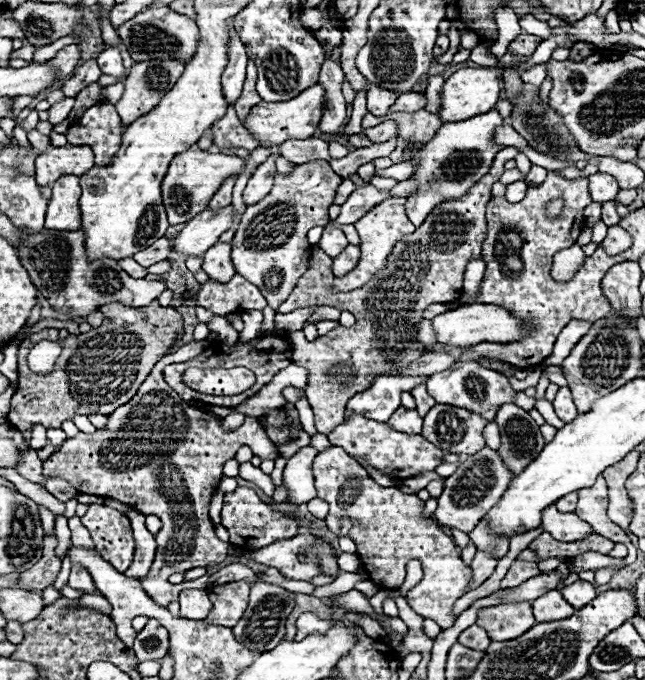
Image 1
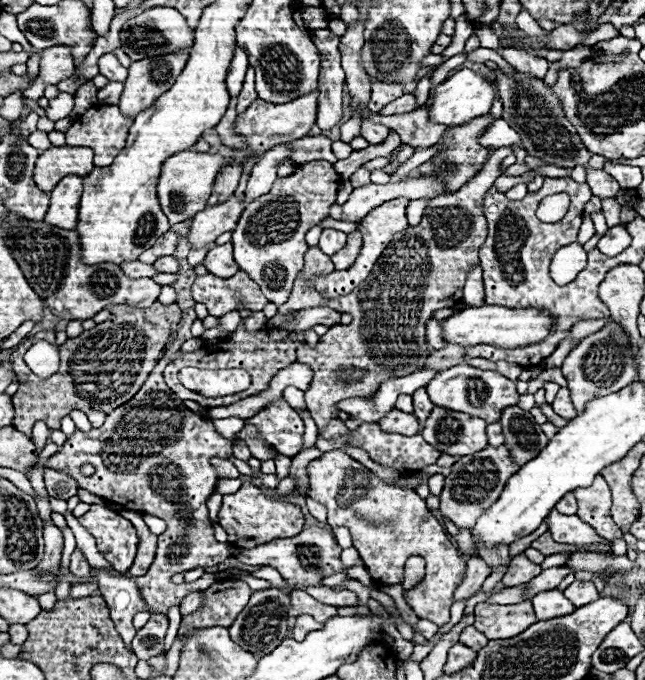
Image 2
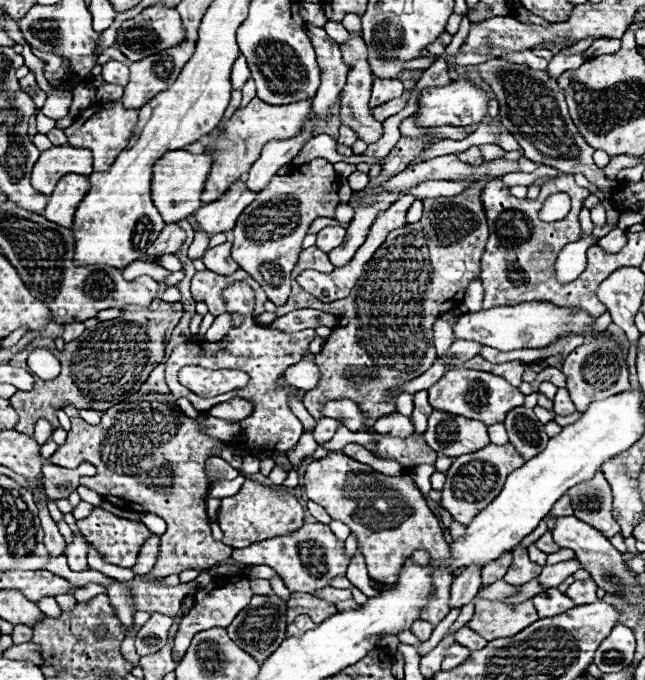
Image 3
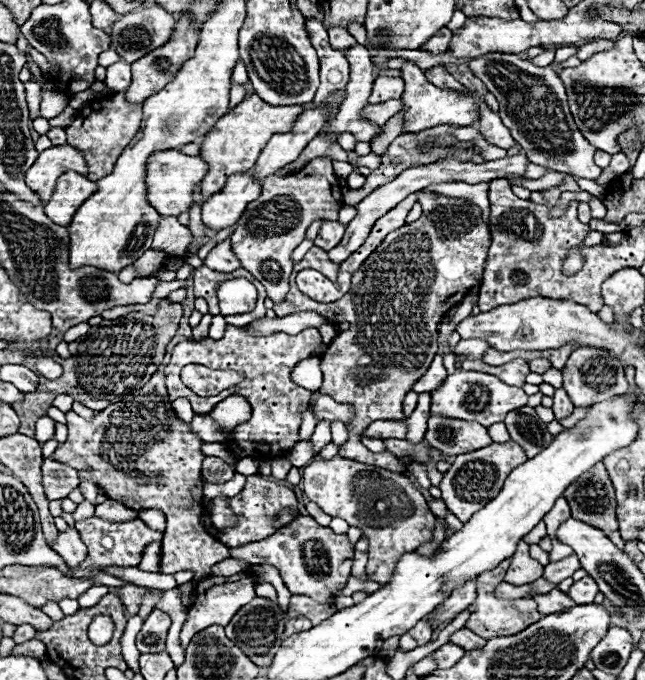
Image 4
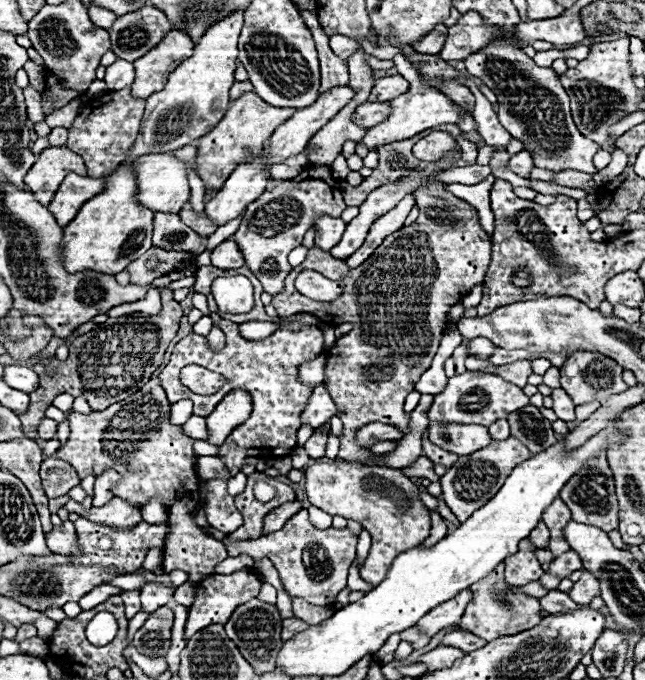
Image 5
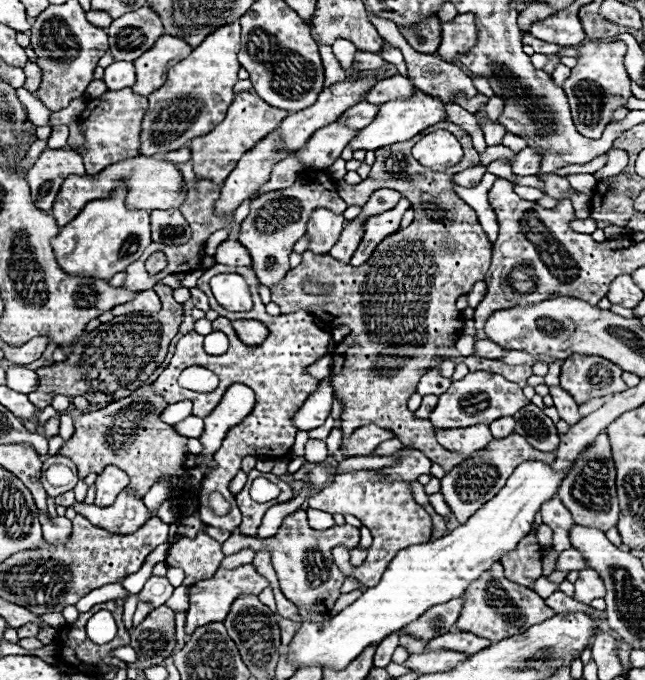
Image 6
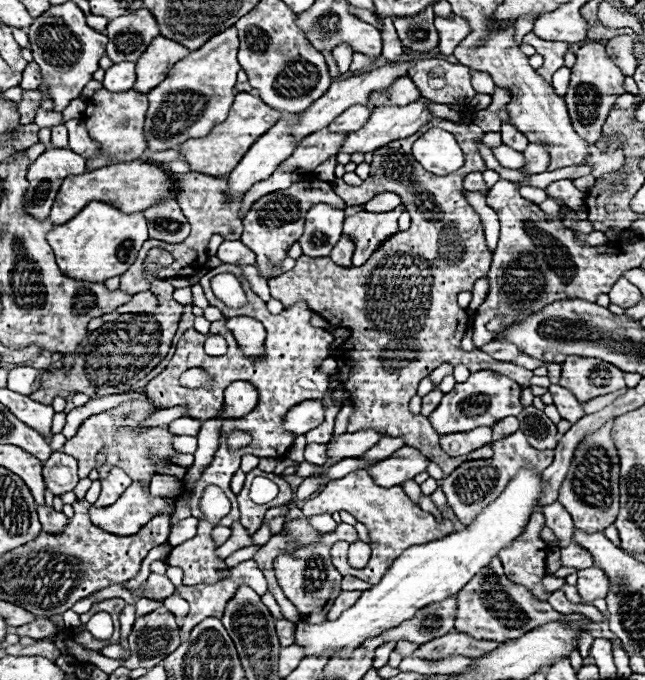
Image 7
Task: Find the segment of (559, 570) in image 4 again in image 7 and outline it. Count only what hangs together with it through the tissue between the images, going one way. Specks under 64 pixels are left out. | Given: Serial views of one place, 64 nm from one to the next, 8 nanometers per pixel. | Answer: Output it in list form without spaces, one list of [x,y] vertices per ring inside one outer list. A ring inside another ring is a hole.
[[[572,542],[566,548],[560,548],[560,554],[562,554],[562,566],[574,566],[578,570],[582,570],[586,566],[594,566],[592,554],[576,542]]]

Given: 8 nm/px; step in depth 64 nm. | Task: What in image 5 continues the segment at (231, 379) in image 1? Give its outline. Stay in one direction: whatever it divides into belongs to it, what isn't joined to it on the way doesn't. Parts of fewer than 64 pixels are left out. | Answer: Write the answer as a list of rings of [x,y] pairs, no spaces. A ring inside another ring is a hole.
[[[190,364],[190,366],[182,368],[180,382],[188,390],[192,390],[194,394],[214,394],[224,384],[224,378],[222,378],[222,374],[212,372],[208,368],[204,368],[204,366]]]

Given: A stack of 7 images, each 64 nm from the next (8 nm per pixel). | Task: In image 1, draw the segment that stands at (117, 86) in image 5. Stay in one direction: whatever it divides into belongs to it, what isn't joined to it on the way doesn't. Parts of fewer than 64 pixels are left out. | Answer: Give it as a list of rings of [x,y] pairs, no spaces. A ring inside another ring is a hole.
[[[110,48],[110,50],[104,50],[98,54],[98,66],[104,74],[110,74],[110,76],[124,76],[126,74],[126,68],[122,64],[122,58],[120,58],[120,52],[116,48]]]

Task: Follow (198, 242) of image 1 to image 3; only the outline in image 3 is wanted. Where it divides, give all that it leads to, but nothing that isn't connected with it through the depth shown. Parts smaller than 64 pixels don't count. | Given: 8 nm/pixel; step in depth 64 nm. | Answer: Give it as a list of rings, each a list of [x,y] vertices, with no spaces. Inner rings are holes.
[[[244,180],[232,182],[232,186],[222,194],[218,200],[204,204],[196,212],[196,220],[200,228],[208,234],[214,236],[218,232],[228,232],[236,226],[236,220],[244,212],[244,208],[254,202],[256,192],[252,192]]]

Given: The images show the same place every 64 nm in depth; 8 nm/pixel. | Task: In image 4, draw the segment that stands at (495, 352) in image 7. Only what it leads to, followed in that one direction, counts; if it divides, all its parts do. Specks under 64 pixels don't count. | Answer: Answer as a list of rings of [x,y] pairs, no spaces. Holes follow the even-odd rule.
[[[470,338],[470,340],[460,340],[460,344],[454,348],[454,354],[462,356],[462,358],[474,358],[480,360],[486,350],[490,348],[490,344],[482,338]]]

